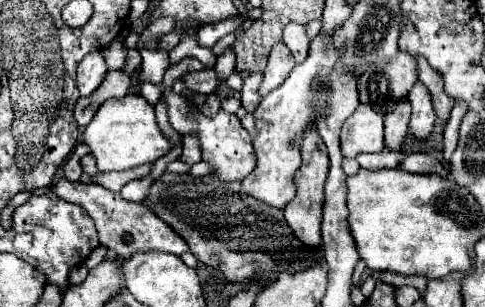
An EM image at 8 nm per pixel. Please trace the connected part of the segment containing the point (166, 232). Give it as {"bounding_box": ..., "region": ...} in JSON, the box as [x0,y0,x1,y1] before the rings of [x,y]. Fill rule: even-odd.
{"bounding_box":[50,177,188,259],"region":[[[62,177],[58,183],[50,187],[50,193],[64,201],[82,205],[96,223],[100,243],[110,251],[114,251],[118,257],[126,259],[126,255],[130,257],[132,253],[138,253],[138,251],[164,251],[174,255],[182,255],[188,251],[186,241],[168,223],[162,223],[162,219],[158,219],[158,215],[154,215],[150,207],[146,207],[144,203],[126,201],[120,193],[114,193],[102,185],[86,185],[82,181],[72,183]]]}

